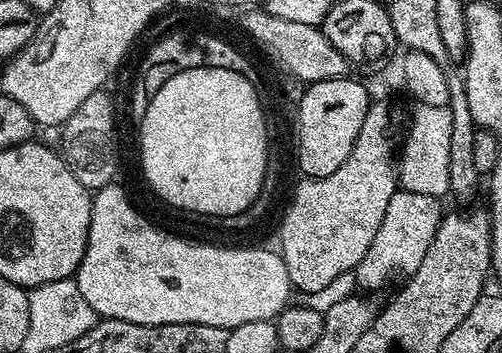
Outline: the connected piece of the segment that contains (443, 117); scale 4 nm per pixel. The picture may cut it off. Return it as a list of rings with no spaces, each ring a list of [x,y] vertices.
[[[417,105],[415,109],[416,111],[410,114],[410,125],[407,127],[402,153],[398,158],[398,182],[405,190],[440,200],[444,198],[443,194],[449,193],[452,111],[447,106]]]

